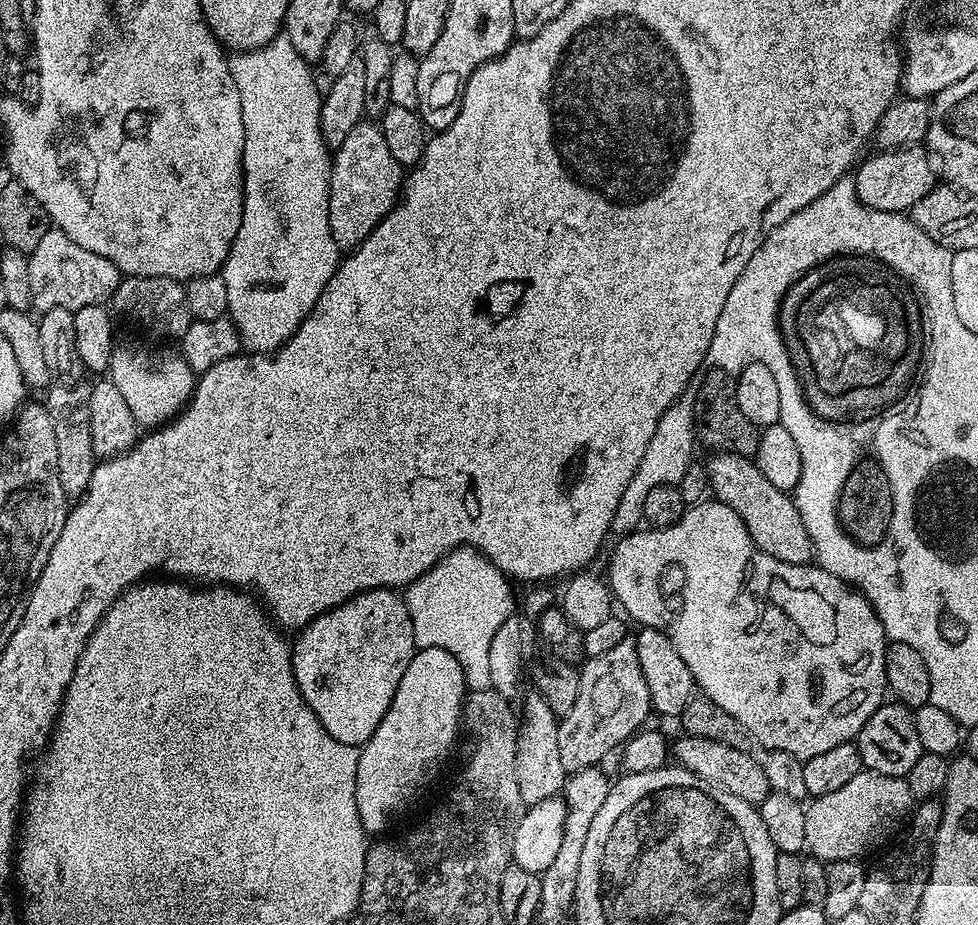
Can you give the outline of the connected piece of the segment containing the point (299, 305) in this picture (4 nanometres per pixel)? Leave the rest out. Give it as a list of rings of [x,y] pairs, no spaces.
[[[283,34],[276,36],[266,46],[255,48],[249,52],[236,52],[227,57],[228,65],[230,66],[230,74],[234,78],[234,86],[238,90],[238,102],[242,102],[242,130],[244,131],[244,209],[242,210],[242,222],[238,226],[238,234],[234,238],[234,242],[228,251],[228,260],[224,263],[222,275],[226,282],[226,302],[228,303],[227,315],[235,328],[235,335],[240,338],[241,342],[245,344],[249,353],[262,352],[271,354],[284,345],[291,336],[300,329],[300,323],[308,317],[314,310],[314,306],[318,302],[318,298],[322,294],[322,290],[326,290],[326,286],[330,282],[330,278],[336,273],[336,267],[339,266],[342,259],[341,249],[337,248],[334,238],[330,234],[330,222],[328,221],[328,173],[332,171],[332,161],[330,159],[330,150],[322,138],[322,130],[320,129],[320,101],[322,99],[322,92],[316,89],[316,80],[312,77],[309,61],[302,58],[302,54],[298,54],[298,50],[294,50],[294,46],[290,46],[290,38]]]

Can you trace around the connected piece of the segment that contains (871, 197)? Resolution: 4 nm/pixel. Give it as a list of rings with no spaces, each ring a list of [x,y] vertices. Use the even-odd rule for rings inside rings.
[[[920,146],[890,148],[877,153],[877,156],[870,157],[868,161],[865,159],[855,169],[856,197],[874,210],[907,213],[926,194],[930,194],[937,183],[938,176],[934,171],[933,161],[929,153]]]

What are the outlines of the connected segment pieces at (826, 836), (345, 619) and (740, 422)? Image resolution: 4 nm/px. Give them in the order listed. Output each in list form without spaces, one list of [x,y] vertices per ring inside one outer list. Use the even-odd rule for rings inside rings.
[[[861,770],[857,776],[850,778],[850,782],[846,782],[846,786],[842,786],[830,794],[817,796],[811,803],[812,805],[809,803],[806,808],[806,842],[804,846],[813,857],[823,862],[855,860],[863,857],[863,852],[878,847],[900,823],[903,825],[913,811],[911,808],[914,807],[910,786],[905,777],[887,776],[871,770]]]
[[[369,588],[360,592],[337,608],[331,608],[321,616],[314,617],[308,625],[299,629],[300,636],[291,645],[292,673],[298,682],[302,698],[314,710],[318,722],[334,738],[343,744],[362,746],[378,730],[378,722],[390,710],[398,682],[410,666],[410,658],[418,651],[414,638],[414,626],[411,625],[405,601],[393,589]]]
[[[709,367],[699,377],[696,387],[696,401],[694,402],[693,422],[695,424],[695,439],[712,448],[713,453],[729,452],[739,456],[753,457],[756,446],[760,441],[756,425],[738,410],[738,398],[736,397],[736,382],[729,373],[721,368]]]

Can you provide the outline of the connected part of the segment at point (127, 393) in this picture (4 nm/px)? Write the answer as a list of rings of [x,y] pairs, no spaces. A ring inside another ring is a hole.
[[[120,342],[112,349],[110,379],[130,405],[130,414],[134,414],[137,425],[144,430],[155,430],[180,415],[188,405],[198,376],[179,351],[167,352],[164,348],[143,348],[140,344]]]

